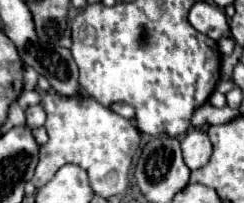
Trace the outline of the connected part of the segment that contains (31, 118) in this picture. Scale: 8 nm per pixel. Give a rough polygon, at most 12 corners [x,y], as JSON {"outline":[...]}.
{"outline":[[41,104],[25,110],[27,126],[39,128],[45,124],[45,110]]}

